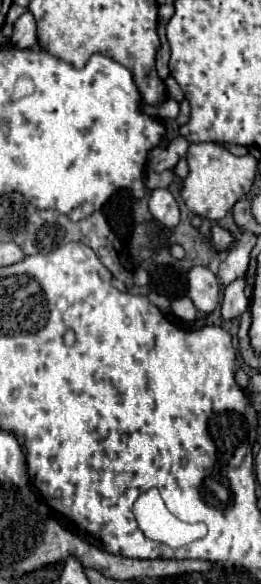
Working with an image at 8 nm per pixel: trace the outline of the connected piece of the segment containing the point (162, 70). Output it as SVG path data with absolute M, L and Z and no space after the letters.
M158 28L158 36L160 36L160 50L156 52L156 72L164 80L164 78L168 78L170 48L168 48L168 42L166 42L166 36L164 36L164 28Z

